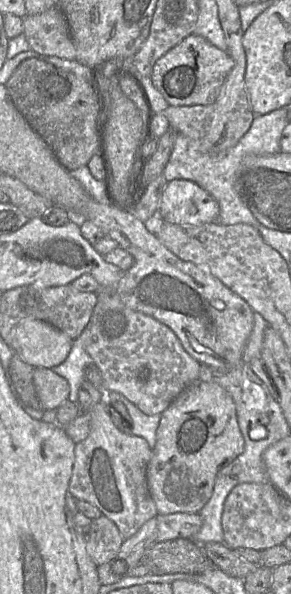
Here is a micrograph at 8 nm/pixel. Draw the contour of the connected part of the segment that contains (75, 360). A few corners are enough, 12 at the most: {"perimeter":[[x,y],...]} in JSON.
{"perimeter":[[85,328],[67,358],[51,369],[69,384],[68,400],[78,401],[85,368],[94,363],[84,348]]}

